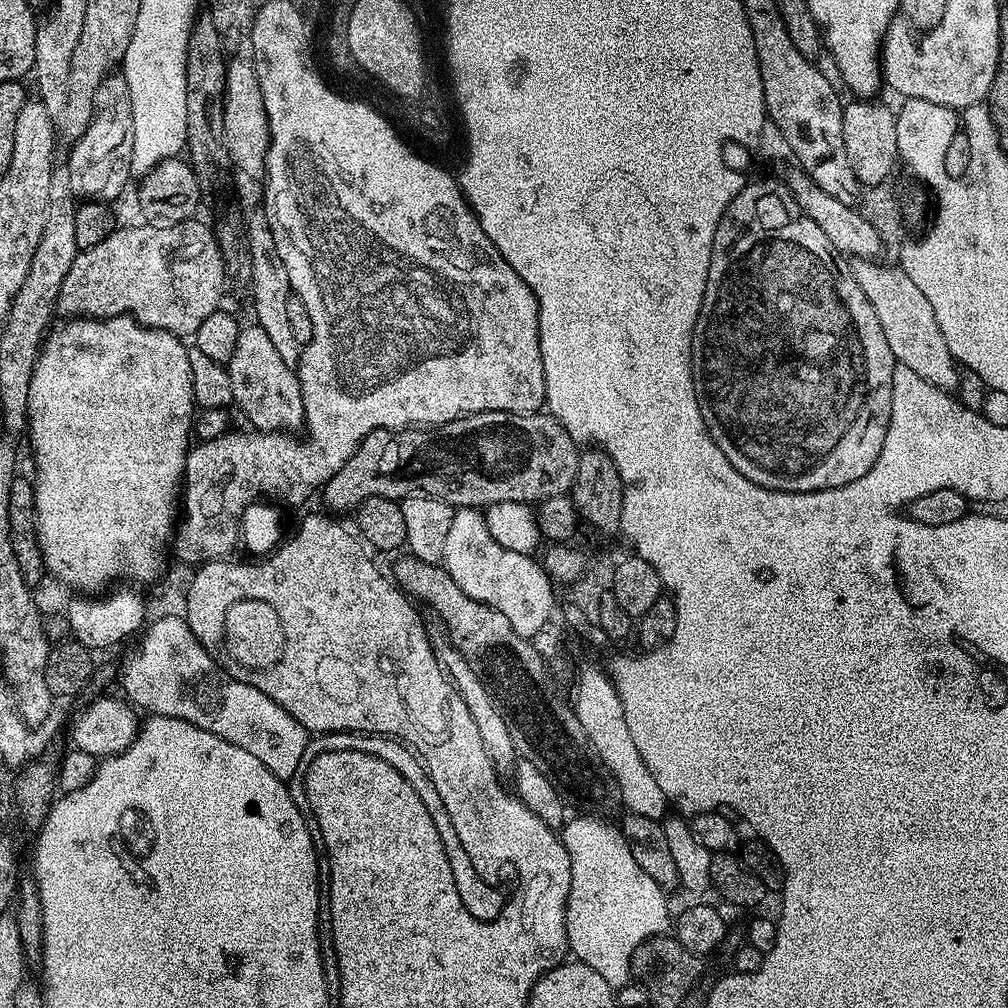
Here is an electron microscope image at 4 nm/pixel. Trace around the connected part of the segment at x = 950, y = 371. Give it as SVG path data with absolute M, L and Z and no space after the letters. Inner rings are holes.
M857 259L851 265L851 270L858 286L862 286L862 294L866 294L870 306L874 306L874 314L878 314L882 334L886 334L886 342L890 342L890 350L897 364L910 366L914 374L926 378L926 382L943 392L955 393L960 381L960 368L957 360L952 357L950 347L946 346L938 318L934 318L934 306L926 302L926 294L922 294L922 290L910 282L901 268L887 268L880 263L876 260Z

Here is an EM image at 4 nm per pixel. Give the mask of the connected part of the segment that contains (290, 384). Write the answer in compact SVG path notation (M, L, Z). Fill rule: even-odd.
M256 322L250 324L249 328L248 325L241 327L238 343L234 346L234 358L230 358L226 365L230 374L232 404L244 411L253 429L261 432L299 429L304 419L304 407L296 368L288 368L282 362L269 335Z

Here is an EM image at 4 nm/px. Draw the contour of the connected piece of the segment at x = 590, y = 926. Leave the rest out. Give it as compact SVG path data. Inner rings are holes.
M576 814L562 829L570 854L570 894L566 906L569 953L590 966L612 989L632 980L632 955L643 940L661 935L669 927L668 900L658 882L642 870L630 852L621 829L592 814Z

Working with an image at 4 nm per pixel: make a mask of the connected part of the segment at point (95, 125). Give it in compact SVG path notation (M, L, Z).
M109 74L98 86L96 106L92 110L92 121L86 130L71 145L67 153L71 185L77 197L85 201L113 202L124 192L128 176L133 175L132 151L134 150L134 114L130 110L130 90L122 74Z

